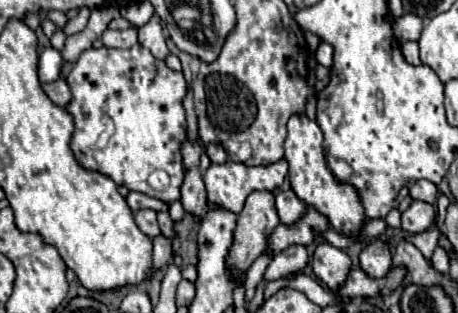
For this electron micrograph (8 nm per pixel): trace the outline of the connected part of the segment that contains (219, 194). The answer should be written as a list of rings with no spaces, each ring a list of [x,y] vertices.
[[[280,160],[276,164],[270,166],[244,166],[244,164],[236,164],[236,162],[226,162],[226,164],[210,164],[210,168],[204,174],[204,184],[208,190],[208,200],[224,210],[230,210],[234,214],[240,214],[244,208],[246,198],[254,192],[254,190],[276,190],[278,186],[282,186],[284,178],[288,174],[288,162]]]

